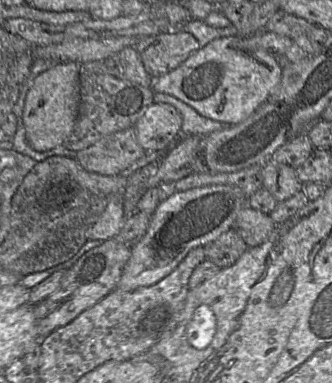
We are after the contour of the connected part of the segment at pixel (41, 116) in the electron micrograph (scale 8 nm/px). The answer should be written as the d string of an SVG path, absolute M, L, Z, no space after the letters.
M58 63L36 76L27 92L22 116L31 147L43 152L63 145L73 130L78 104L79 64Z

